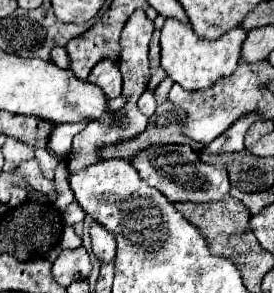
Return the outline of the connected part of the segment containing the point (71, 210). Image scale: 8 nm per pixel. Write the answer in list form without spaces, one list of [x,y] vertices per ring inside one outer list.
[[[72,201],[72,203],[66,207],[66,211],[62,213],[64,225],[76,225],[76,223],[80,223],[84,217],[86,217],[86,215],[84,215],[84,211],[80,209],[80,205],[78,205],[76,201]]]

